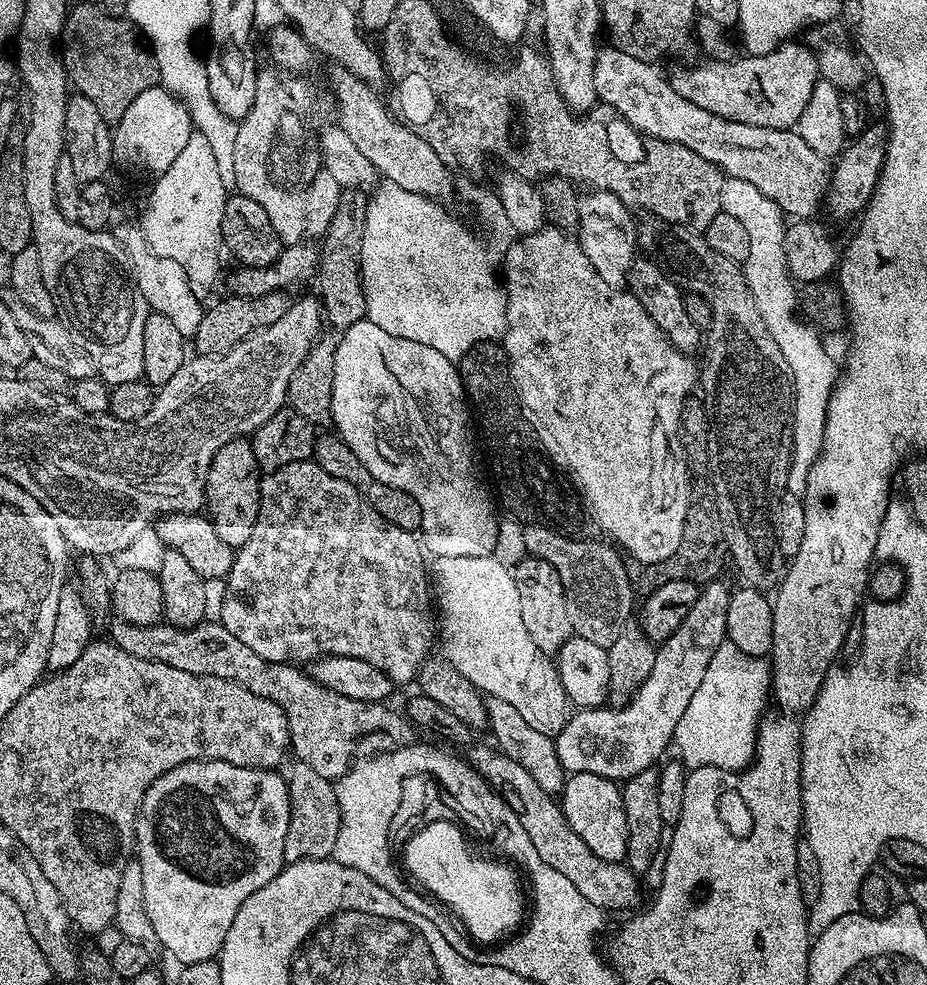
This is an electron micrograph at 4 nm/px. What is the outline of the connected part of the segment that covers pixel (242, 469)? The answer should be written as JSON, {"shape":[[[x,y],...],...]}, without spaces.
{"shape":[[[248,438],[231,440],[214,454],[210,470],[206,474],[204,503],[206,516],[212,521],[218,537],[235,550],[254,534],[256,519],[260,513],[260,482],[262,470],[254,458],[252,441]]]}

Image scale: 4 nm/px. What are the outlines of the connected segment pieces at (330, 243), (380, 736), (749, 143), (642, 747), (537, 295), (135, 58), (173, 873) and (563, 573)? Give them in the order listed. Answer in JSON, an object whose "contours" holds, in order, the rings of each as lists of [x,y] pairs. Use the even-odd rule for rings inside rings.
{"contours":[[[[344,190],[340,193],[340,205],[337,213],[334,214],[334,222],[330,222],[330,230],[322,237],[320,248],[320,267],[318,269],[318,281],[320,280],[320,292],[318,299],[322,305],[322,316],[332,328],[343,330],[354,326],[359,320],[365,319],[368,315],[366,310],[366,294],[364,283],[360,280],[360,255],[362,254],[362,234],[366,222],[366,210],[368,209],[369,197],[360,190]]],[[[115,619],[112,624],[111,641],[132,657],[160,661],[188,674],[222,678],[277,704],[288,723],[291,755],[296,755],[299,763],[312,767],[327,780],[335,782],[345,776],[359,756],[369,758],[381,752],[392,752],[413,739],[413,725],[401,713],[400,717],[394,709],[387,708],[387,703],[358,702],[334,694],[334,690],[326,690],[314,682],[307,671],[299,672],[295,663],[279,664],[262,658],[222,623],[204,620],[194,627],[178,628],[161,622],[154,627],[138,627]]],[[[601,47],[594,66],[596,95],[612,107],[615,115],[644,135],[686,146],[686,150],[702,154],[706,162],[714,162],[725,177],[758,186],[770,202],[783,210],[785,217],[812,218],[819,208],[821,211],[828,190],[830,164],[802,142],[799,132],[750,126],[710,114],[710,110],[702,110],[702,106],[694,106],[694,102],[682,98],[671,79],[656,67],[655,63],[639,60],[617,48]]],[[[713,582],[700,588],[700,596],[690,608],[690,614],[686,614],[682,624],[657,647],[650,678],[646,678],[644,685],[624,707],[581,708],[569,715],[566,726],[554,738],[558,762],[562,762],[565,773],[598,774],[607,780],[623,782],[634,778],[634,774],[642,774],[642,770],[653,767],[661,759],[659,756],[670,748],[678,721],[682,719],[686,706],[690,706],[690,698],[694,698],[694,690],[698,690],[698,685],[706,674],[706,666],[710,666],[710,658],[714,658],[718,646],[726,643],[726,606],[730,588],[720,583]]],[[[545,226],[529,236],[516,238],[504,256],[502,283],[506,294],[506,330],[502,343],[504,353],[508,355],[508,370],[512,373],[514,391],[522,394],[522,400],[529,404],[541,429],[554,442],[564,464],[570,466],[570,472],[578,477],[578,483],[584,484],[584,496],[599,514],[607,539],[623,549],[629,557],[632,555],[636,564],[656,564],[670,558],[674,550],[678,550],[678,542],[682,542],[680,520],[684,520],[684,468],[680,468],[680,456],[676,456],[676,412],[680,412],[680,400],[684,400],[684,392],[697,383],[697,361],[689,353],[679,352],[668,343],[662,330],[654,326],[654,318],[642,310],[642,302],[638,302],[638,298],[634,298],[631,292],[602,282],[594,266],[590,266],[590,258],[586,258],[579,239],[560,228]]],[[[84,2],[77,8],[75,5],[64,23],[62,55],[71,87],[79,95],[90,98],[109,125],[115,126],[120,121],[130,102],[134,102],[142,90],[160,84],[156,58],[141,40],[141,33],[131,20],[106,12],[91,2]]],[[[195,760],[159,776],[142,798],[134,856],[140,860],[144,871],[146,913],[153,923],[155,943],[161,944],[174,959],[180,960],[181,965],[216,960],[220,955],[220,948],[226,942],[226,930],[230,930],[230,925],[234,923],[234,914],[242,910],[242,902],[246,902],[246,898],[250,898],[254,890],[262,890],[262,886],[266,886],[266,882],[273,880],[284,868],[284,839],[288,822],[283,811],[271,812],[268,809],[276,804],[276,784],[268,776],[271,775],[262,768],[243,768],[217,760]]],[[[525,527],[524,551],[529,556],[550,562],[550,566],[558,570],[575,635],[608,649],[618,639],[618,634],[629,627],[631,620],[628,619],[634,616],[634,580],[630,568],[624,565],[625,557],[611,543],[593,539],[588,544],[576,544],[554,529]]]]}

